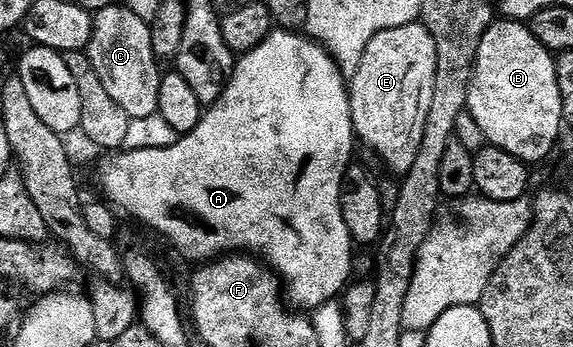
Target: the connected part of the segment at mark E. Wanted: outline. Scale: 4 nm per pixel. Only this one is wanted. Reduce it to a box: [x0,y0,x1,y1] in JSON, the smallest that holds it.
[348,21,437,173]

